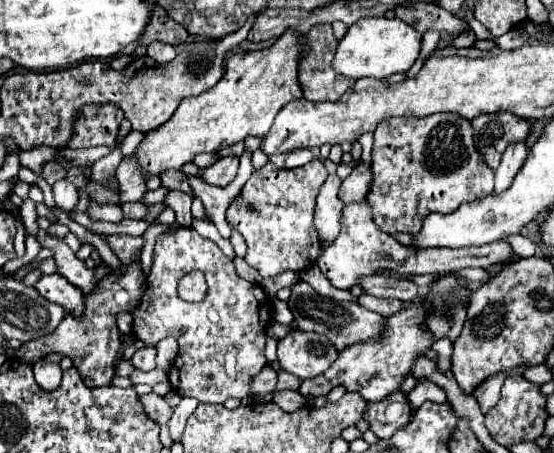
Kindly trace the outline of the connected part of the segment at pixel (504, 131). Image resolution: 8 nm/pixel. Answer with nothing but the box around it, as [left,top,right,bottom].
[472,114,530,170]

